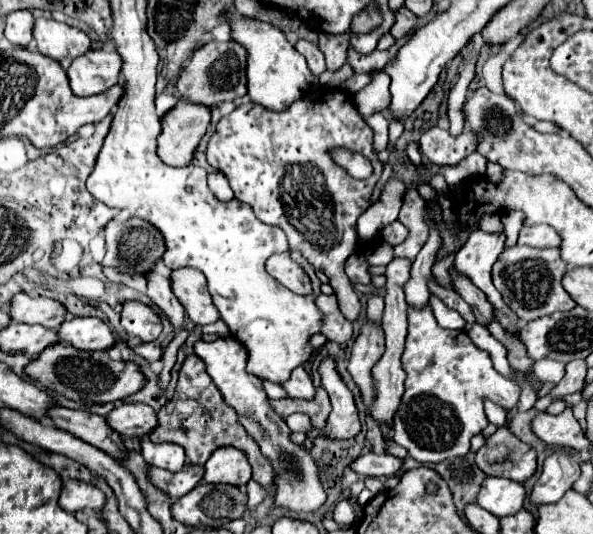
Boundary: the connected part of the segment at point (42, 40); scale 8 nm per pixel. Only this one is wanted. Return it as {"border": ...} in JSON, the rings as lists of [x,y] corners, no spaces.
{"border":[[[51,18],[35,20],[33,38],[37,42],[37,50],[53,60],[61,60],[63,56],[77,58],[91,46],[91,40],[85,32],[63,22],[55,22]]]}

